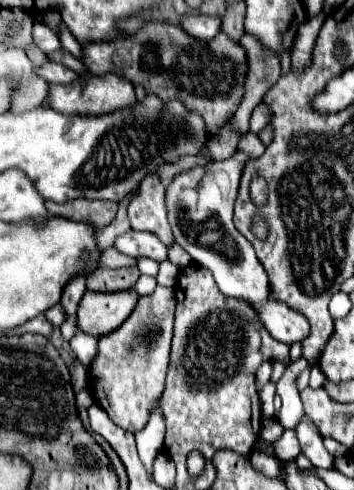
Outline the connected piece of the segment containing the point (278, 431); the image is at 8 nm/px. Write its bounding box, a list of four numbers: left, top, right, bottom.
[260,417,284,442]

